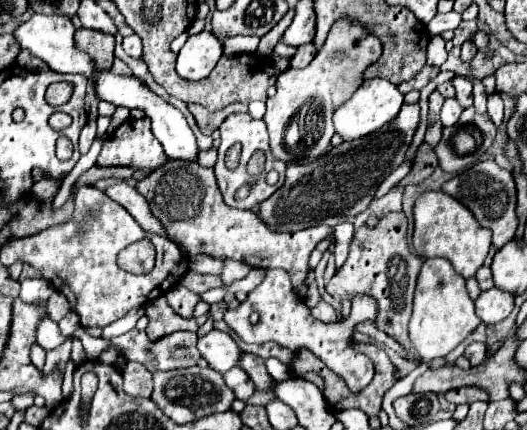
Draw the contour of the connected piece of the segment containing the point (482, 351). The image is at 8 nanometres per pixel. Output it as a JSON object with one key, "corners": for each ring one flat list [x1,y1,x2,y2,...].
{"corners":[[470,343,464,351,464,357,470,359,472,365,480,365,484,361,484,355,486,355,486,345,484,343]]}

